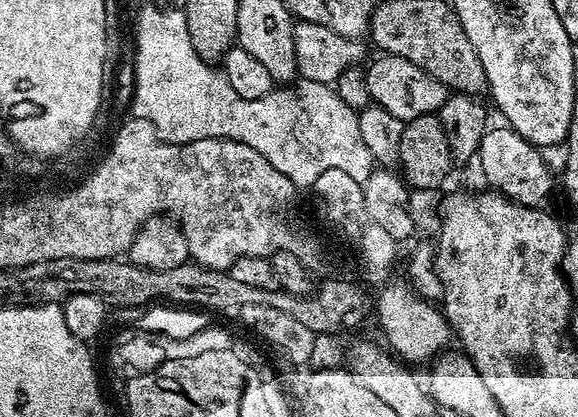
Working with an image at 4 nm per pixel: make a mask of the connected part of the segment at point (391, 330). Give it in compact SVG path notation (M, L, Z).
M405 279L394 280L391 284L384 285L378 296L376 292L376 316L377 312L378 324L386 335L385 343L392 349L395 357L411 365L425 365L433 361L443 350L451 347L452 329L446 320L445 311L437 303L430 303L415 295L414 289Z

